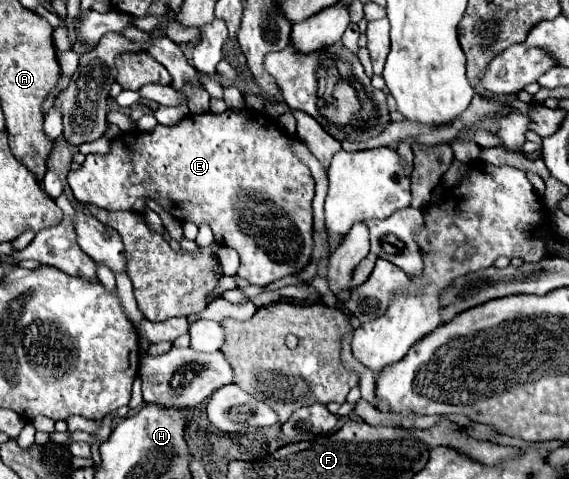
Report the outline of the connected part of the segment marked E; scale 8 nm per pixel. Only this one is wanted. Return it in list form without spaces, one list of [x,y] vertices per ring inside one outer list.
[[[230,109],[224,111],[222,115],[214,115],[214,113],[202,113],[202,115],[190,115],[184,117],[184,121],[180,121],[180,125],[156,125],[154,131],[150,133],[122,133],[122,137],[112,141],[112,151],[108,155],[86,155],[86,161],[82,163],[82,167],[78,171],[70,171],[68,175],[68,185],[74,191],[74,197],[86,205],[96,205],[108,211],[142,211],[144,209],[144,197],[150,199],[158,199],[158,203],[170,213],[174,215],[178,221],[192,221],[196,225],[210,225],[214,231],[214,237],[218,243],[224,243],[232,249],[238,251],[240,255],[240,271],[238,275],[248,279],[252,285],[270,285],[286,275],[296,275],[300,273],[312,259],[312,251],[314,251],[314,239],[312,239],[312,199],[314,199],[314,179],[310,175],[310,169],[292,153],[290,149],[290,139],[284,135],[284,131],[276,129],[272,121],[266,119],[264,113],[258,113],[254,109],[246,109],[244,113],[232,113]]]

